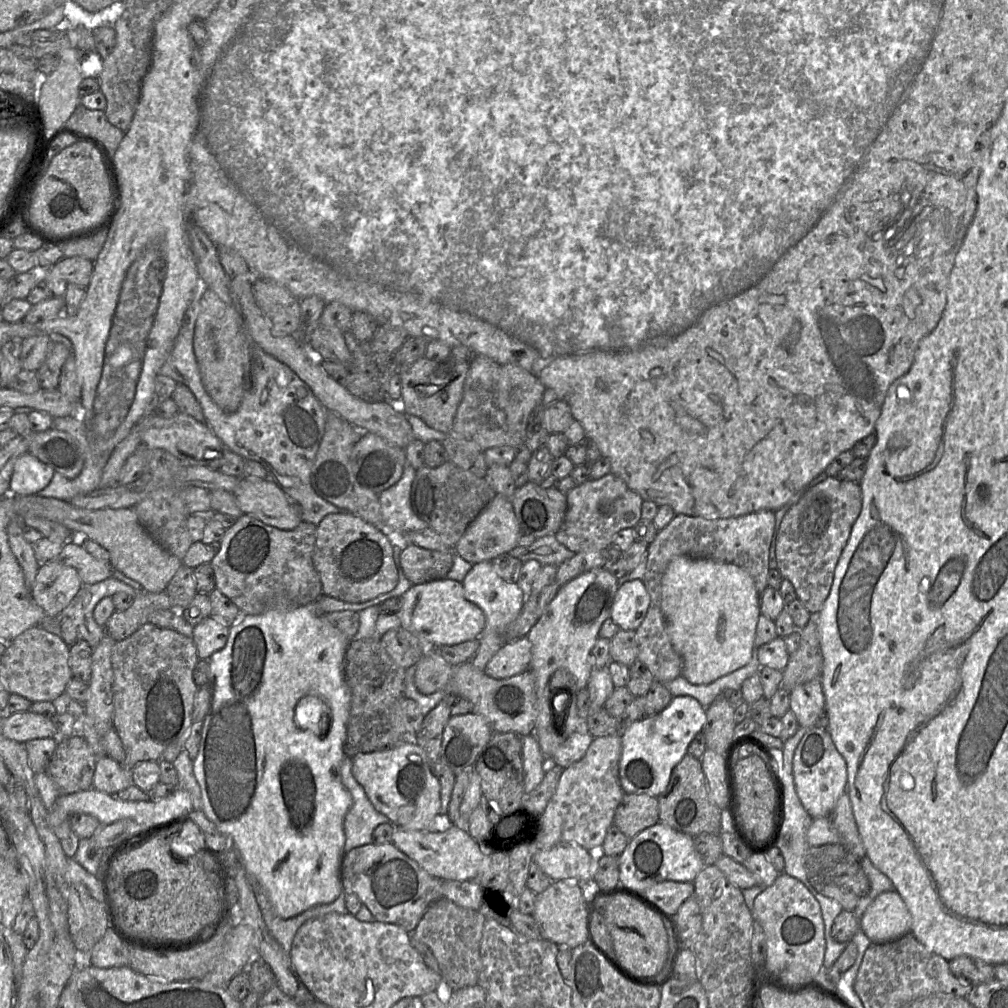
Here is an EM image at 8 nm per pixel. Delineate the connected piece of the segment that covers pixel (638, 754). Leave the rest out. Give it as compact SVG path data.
M692 696L673 697L660 713L647 716L619 732L622 752L619 776L625 793L643 793L658 797L667 788L673 768L688 753L693 738L703 730L707 707Z

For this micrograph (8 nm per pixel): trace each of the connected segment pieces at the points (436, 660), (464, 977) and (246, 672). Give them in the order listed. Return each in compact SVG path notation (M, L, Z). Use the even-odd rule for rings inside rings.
M427 648L415 665L414 678L416 688L422 694L429 695L443 691L447 695L471 701L474 706L472 713L482 715L493 732L512 732L520 737L534 734L537 717L535 681L529 670L510 678L494 679L484 670L477 669L471 662L451 665L436 650Z
M446 897L430 904L412 935L427 945L436 957L443 983L455 991L475 986L481 967L480 945L486 917L477 910L457 905Z
M311 603L308 605L296 606L291 609L271 609L267 612L259 615L240 615L239 620L233 626L229 628L229 636L226 645L219 651L212 654L212 656L208 660L209 664L209 684L212 686L212 700L208 713L203 719L203 726L201 732L201 740L199 744L199 751L197 757L193 761L193 772L194 776L199 784L201 790L201 800L202 800L202 812L205 816L212 821L218 830L228 837L230 840L230 845L232 845L240 858L243 861L243 864L246 868L246 871L251 877L254 877L261 888L267 894L275 912L281 918L287 919L292 918L300 913L306 911L307 909L318 905L318 904L329 904L334 902L339 895L343 892L343 882L342 882L342 860L344 857L344 845L345 845L345 832L344 832L344 819L345 816L352 805L352 795L346 789L342 782L341 778L341 764L345 757L347 757L344 753L344 743L346 741L347 736L347 728L348 728L348 720L350 716L350 708L351 708L351 693L350 690L345 683L343 677L343 660L349 646L350 641L343 635L343 633L337 629L325 616L326 614L318 614L315 611L315 603ZM299 706L299 711L301 714L305 713L305 711L311 711L313 718L316 719L316 723L319 723L320 712L319 708L321 708L322 713L326 714L325 718L321 721L319 725L319 732L323 727L323 731L326 732L323 735L316 734L312 729L302 729L297 725L296 722L296 708Z

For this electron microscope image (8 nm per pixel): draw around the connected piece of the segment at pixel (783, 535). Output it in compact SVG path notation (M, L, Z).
M827 477L808 487L790 505L776 544L778 569L794 586L797 598L811 614L819 614L827 599L839 557L861 511L859 484Z

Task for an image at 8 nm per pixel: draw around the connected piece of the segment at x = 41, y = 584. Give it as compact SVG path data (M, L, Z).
M49 561L38 569L32 596L50 618L68 607L82 585L75 568Z

